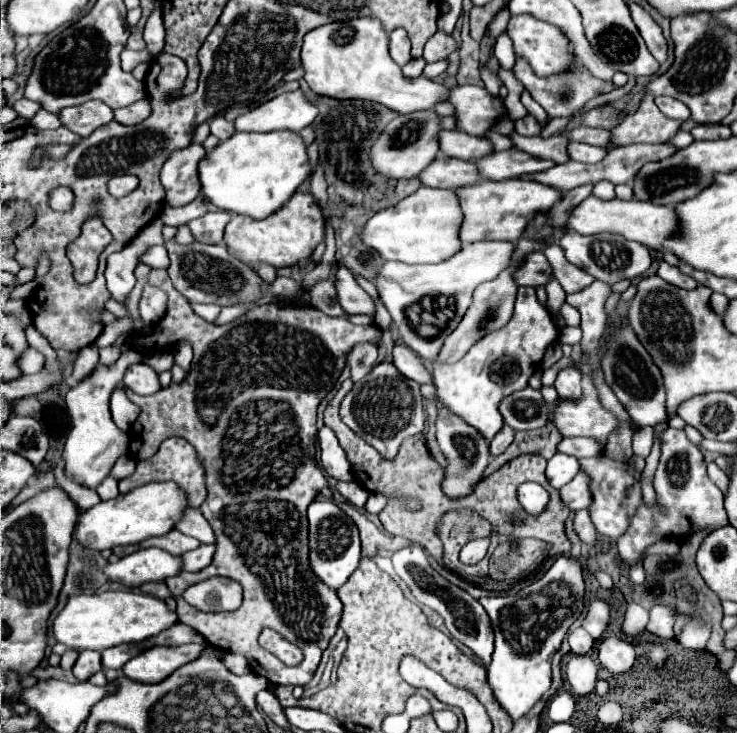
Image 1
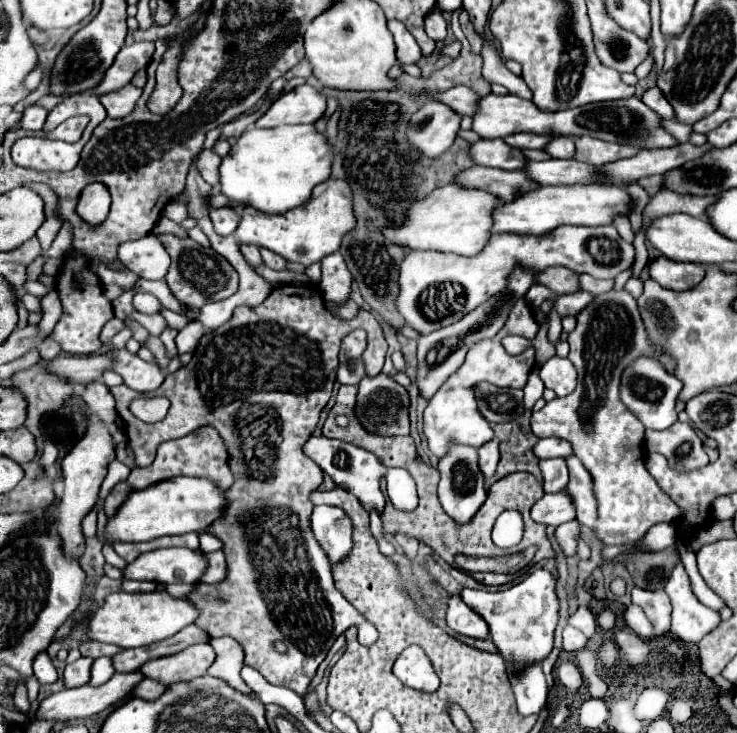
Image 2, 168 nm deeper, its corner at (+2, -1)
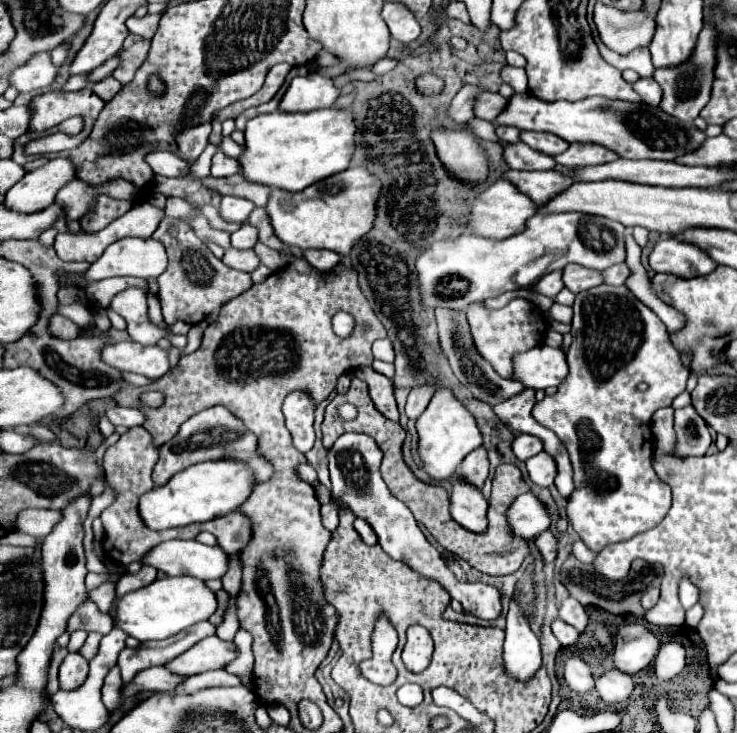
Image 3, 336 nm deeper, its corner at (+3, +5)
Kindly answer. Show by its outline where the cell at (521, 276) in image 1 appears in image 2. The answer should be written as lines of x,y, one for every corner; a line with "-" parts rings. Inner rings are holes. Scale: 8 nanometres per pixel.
563,266
547,268
545,272
541,272
537,276
537,282
549,286
555,294
571,294
571,292
579,290
579,276

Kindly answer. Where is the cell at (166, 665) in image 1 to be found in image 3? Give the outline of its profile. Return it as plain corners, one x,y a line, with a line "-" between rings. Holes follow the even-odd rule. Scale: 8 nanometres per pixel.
208,636
196,642
190,650
180,654
178,658
164,664
166,670
178,676
192,676
216,668
224,668
236,658
236,646
232,642
224,642
218,636

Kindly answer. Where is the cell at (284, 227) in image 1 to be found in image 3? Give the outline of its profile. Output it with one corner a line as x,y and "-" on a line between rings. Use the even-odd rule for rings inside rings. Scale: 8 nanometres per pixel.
346,168
314,186
290,194
286,190
272,190
266,212
274,234
286,244
300,250
326,248
346,256
354,242
370,230
374,222
374,198
378,198
380,182
362,168

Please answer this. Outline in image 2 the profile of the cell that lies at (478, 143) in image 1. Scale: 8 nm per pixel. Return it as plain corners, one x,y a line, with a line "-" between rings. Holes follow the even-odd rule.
501,138
479,140
471,144
471,154
477,164
501,170
521,170
523,164
527,164
523,152
519,148
511,148

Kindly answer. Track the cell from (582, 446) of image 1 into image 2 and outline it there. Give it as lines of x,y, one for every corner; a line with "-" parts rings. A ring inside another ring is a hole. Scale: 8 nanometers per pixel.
541,438
535,446
533,446
533,454
543,460
543,458
565,458
571,454
571,444
567,444
565,440
559,438

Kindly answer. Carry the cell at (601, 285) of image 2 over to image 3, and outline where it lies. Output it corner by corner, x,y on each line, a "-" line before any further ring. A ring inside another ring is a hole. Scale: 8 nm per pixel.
622,262
622,264
616,264
616,266
610,266
606,272
602,272
602,276
604,276
604,282
608,282
608,284
624,284
626,282
626,278
628,278
628,274
630,274
630,270
628,270
628,266

